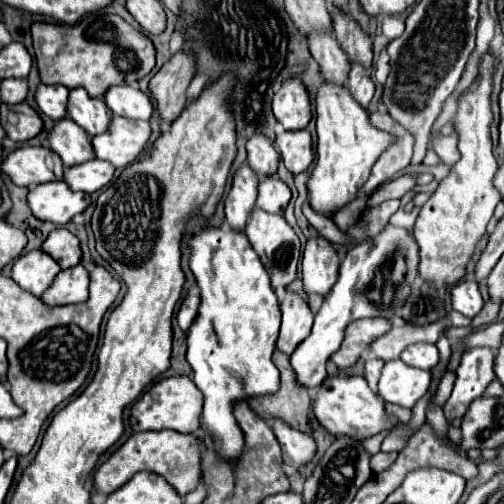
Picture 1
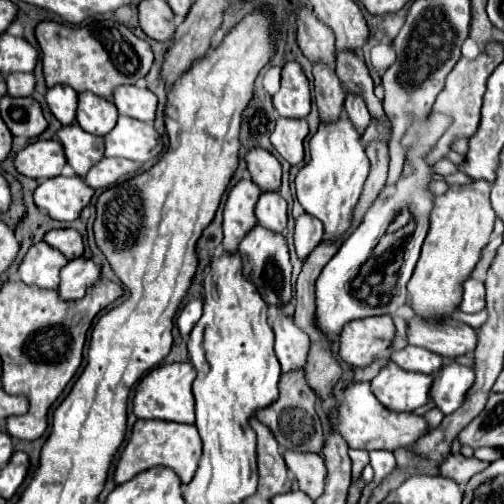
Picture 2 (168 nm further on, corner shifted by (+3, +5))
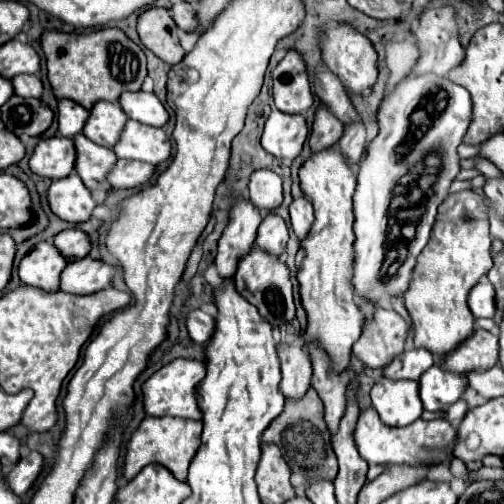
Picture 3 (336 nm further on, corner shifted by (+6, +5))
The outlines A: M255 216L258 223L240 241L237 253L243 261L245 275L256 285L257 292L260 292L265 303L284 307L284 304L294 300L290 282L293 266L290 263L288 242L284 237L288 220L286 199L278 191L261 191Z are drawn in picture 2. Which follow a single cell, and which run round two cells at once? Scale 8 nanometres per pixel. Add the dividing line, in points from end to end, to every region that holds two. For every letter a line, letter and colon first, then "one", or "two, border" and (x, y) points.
A: two, border (257, 224), (259, 223), (269, 230), (283, 234)

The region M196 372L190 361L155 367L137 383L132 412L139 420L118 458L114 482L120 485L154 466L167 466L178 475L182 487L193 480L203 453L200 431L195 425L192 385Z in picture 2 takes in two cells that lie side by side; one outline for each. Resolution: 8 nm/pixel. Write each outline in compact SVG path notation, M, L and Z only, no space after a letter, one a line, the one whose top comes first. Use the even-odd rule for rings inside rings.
M190 361L155 367L137 383L132 412L143 420L160 420L195 425L195 401L192 385L196 372Z
M139 419L135 423L132 436L118 458L116 469L114 470L114 482L120 485L128 482L134 476L144 472L147 468L154 466L167 466L178 475L182 482L182 487L193 480L197 466L203 453L203 443L200 431L196 425L179 424L178 422L167 422L160 420Z

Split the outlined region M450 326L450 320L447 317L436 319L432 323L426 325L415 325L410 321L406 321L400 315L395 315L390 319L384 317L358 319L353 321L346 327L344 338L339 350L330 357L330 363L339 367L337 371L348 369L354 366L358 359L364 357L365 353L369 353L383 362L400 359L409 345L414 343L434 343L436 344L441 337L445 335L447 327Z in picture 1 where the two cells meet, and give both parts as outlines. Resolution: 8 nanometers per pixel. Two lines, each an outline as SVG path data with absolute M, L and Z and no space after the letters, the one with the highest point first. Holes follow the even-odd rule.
M395 315L389 320L392 323L390 331L374 341L368 351L369 355L378 357L383 362L400 359L405 349L414 343L436 344L450 326L448 316L426 325L415 325L400 315Z
M375 317L358 319L346 327L344 338L339 350L330 357L330 363L339 367L337 371L354 366L358 359L364 357L363 351L367 353L370 345L390 331L392 323L388 318Z

